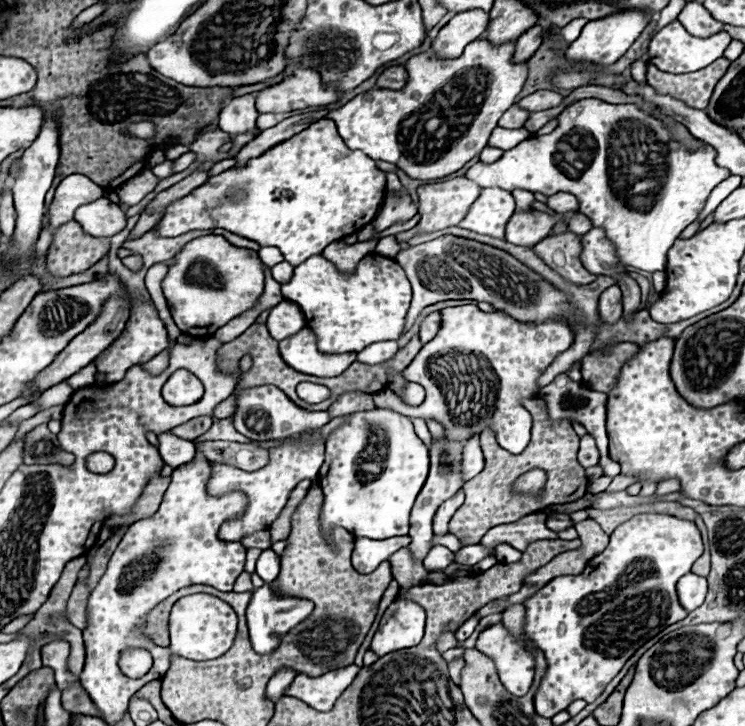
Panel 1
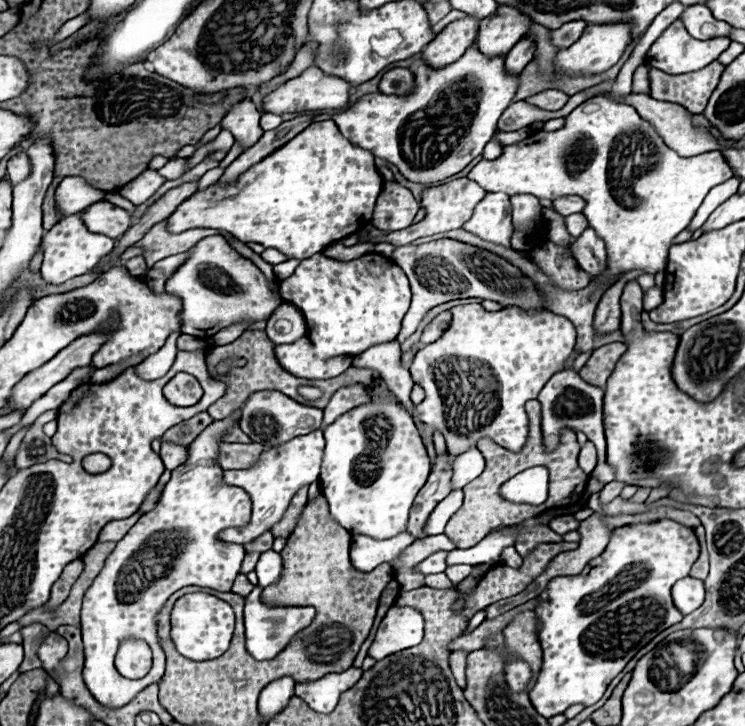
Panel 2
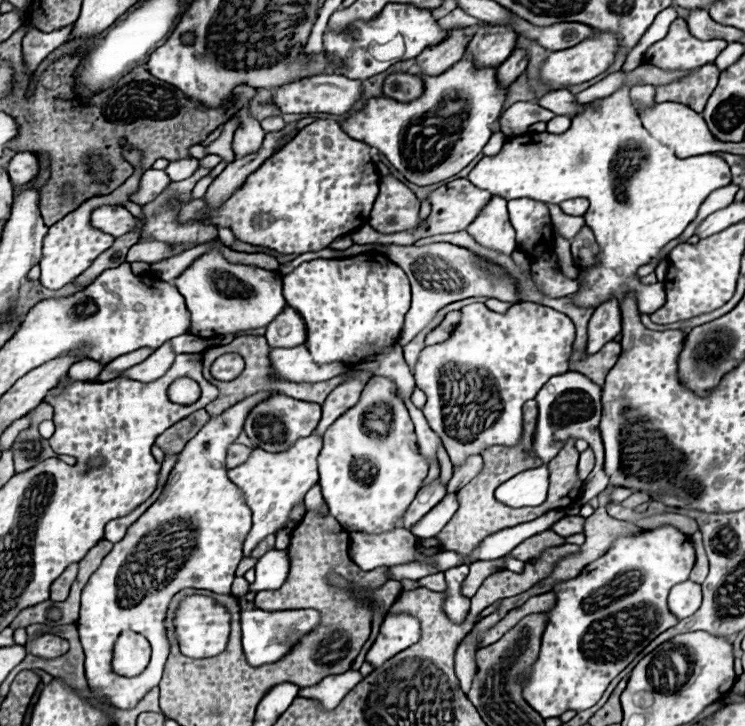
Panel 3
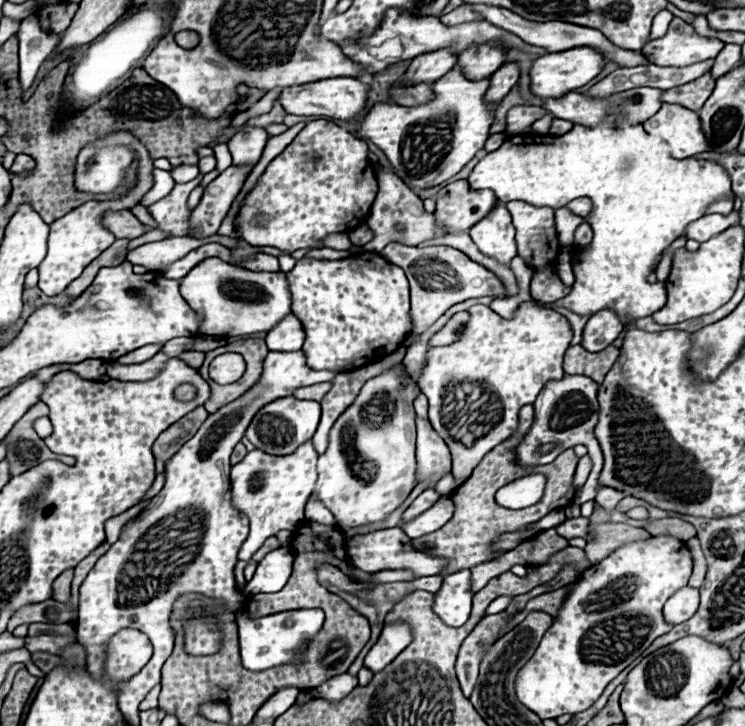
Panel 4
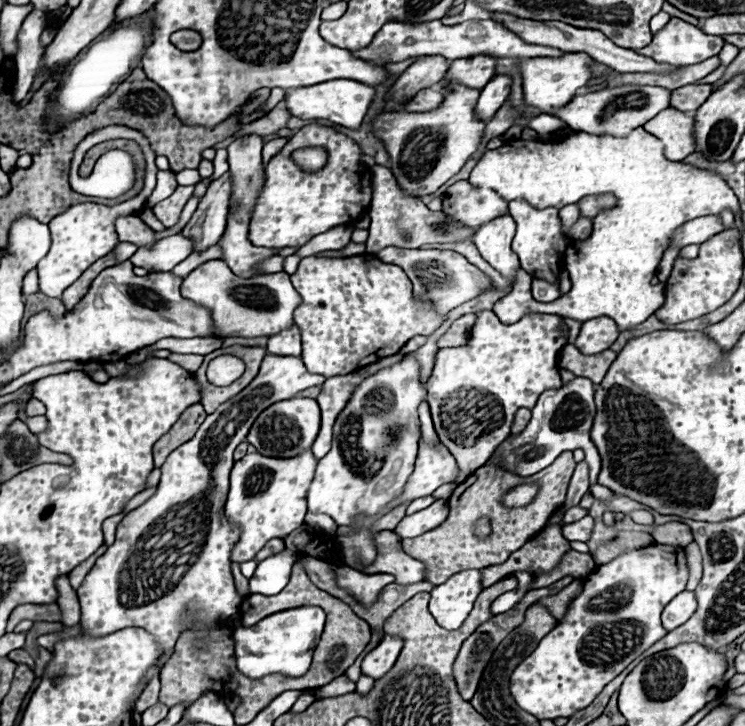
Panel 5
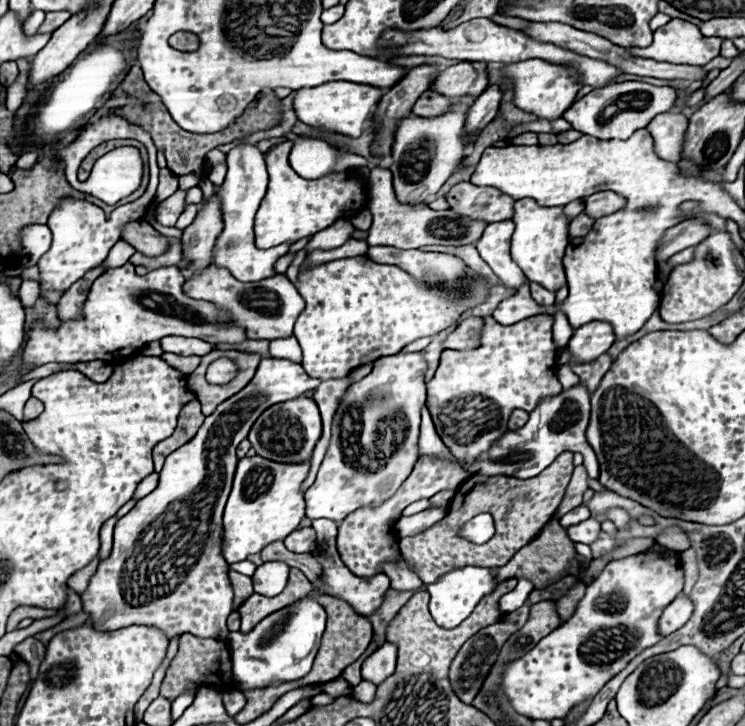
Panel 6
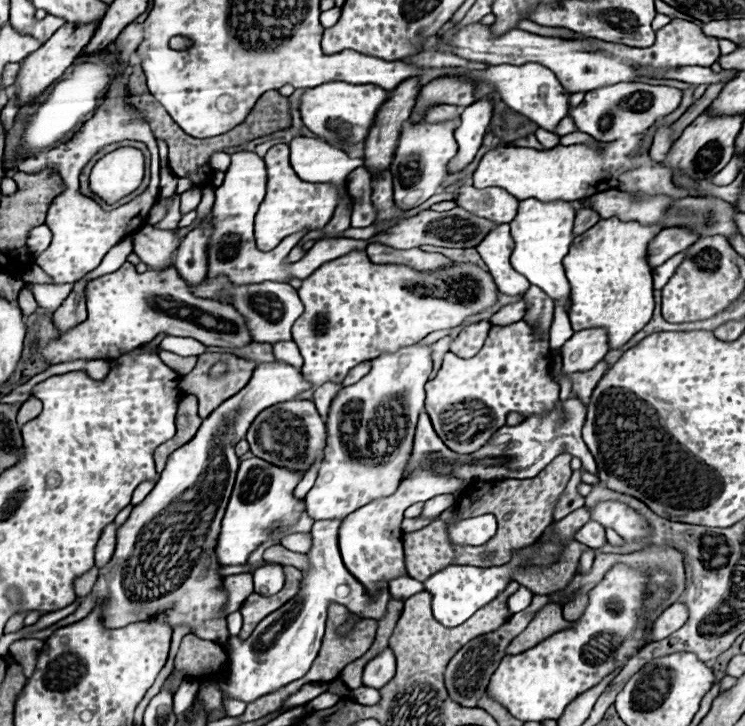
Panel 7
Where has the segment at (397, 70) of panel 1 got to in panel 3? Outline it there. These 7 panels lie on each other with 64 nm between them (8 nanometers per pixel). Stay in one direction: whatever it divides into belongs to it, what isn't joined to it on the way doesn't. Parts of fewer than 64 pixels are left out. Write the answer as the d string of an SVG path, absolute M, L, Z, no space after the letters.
M394 72L384 80L384 96L396 98L400 102L410 102L422 94L422 80L416 74Z

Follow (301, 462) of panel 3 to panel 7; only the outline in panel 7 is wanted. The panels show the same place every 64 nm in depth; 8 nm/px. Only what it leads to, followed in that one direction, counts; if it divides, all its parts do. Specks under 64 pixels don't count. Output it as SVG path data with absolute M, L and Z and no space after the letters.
M248 458L240 462L234 492L230 496L224 520L222 520L222 532L218 538L216 554L220 564L234 566L234 564L246 564L248 556L266 540L272 538L272 524L280 522L280 526L292 526L304 512L304 500L298 500L294 496L296 484L302 480L302 472L294 472L288 468L278 468L274 464L268 464L266 460Z

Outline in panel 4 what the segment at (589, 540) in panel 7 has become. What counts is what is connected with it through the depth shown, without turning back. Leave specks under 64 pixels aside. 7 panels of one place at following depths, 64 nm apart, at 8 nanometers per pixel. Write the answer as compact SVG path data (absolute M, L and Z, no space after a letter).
M580 516L580 518L568 518L562 524L556 526L556 532L564 538L586 538L588 534L588 524L590 520Z

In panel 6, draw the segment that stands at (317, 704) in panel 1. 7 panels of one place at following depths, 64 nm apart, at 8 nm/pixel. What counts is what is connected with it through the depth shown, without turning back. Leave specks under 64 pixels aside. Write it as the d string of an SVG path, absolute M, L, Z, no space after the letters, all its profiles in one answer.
M336 678L336 680L328 682L328 684L324 684L324 694L334 696L334 698L348 696L348 694L352 694L352 684L348 684L344 678Z

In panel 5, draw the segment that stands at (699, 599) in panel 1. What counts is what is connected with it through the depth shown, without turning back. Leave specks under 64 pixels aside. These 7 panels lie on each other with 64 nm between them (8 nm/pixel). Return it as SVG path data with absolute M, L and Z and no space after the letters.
M684 590L666 604L662 612L662 624L666 630L674 630L680 624L684 624L694 612L696 612L696 596L694 592Z

